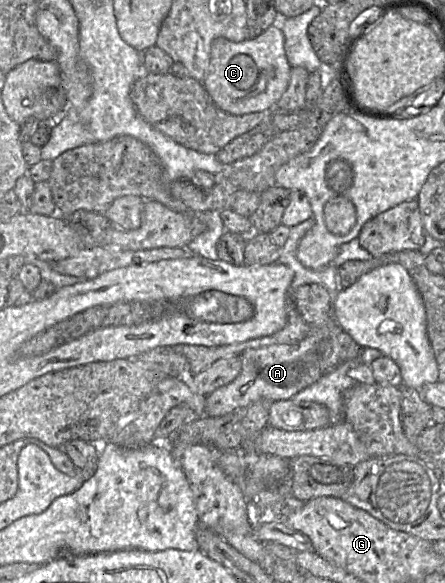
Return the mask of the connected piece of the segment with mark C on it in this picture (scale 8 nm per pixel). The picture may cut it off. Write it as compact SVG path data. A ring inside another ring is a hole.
M279 23L259 36L241 42L215 38L211 43L209 67L202 80L213 102L232 115L273 110L290 81L292 67L286 57L284 42Z

